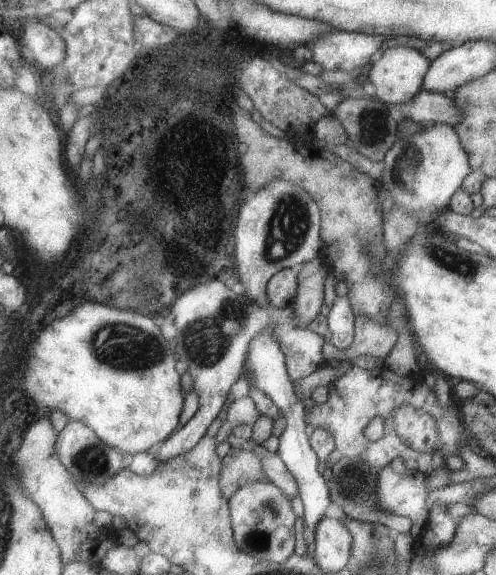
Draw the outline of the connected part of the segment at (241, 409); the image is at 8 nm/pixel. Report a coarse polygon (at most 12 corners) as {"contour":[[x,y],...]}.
{"contour":[[250,395],[234,399],[214,435],[225,441],[241,423],[254,426],[261,416]]}

